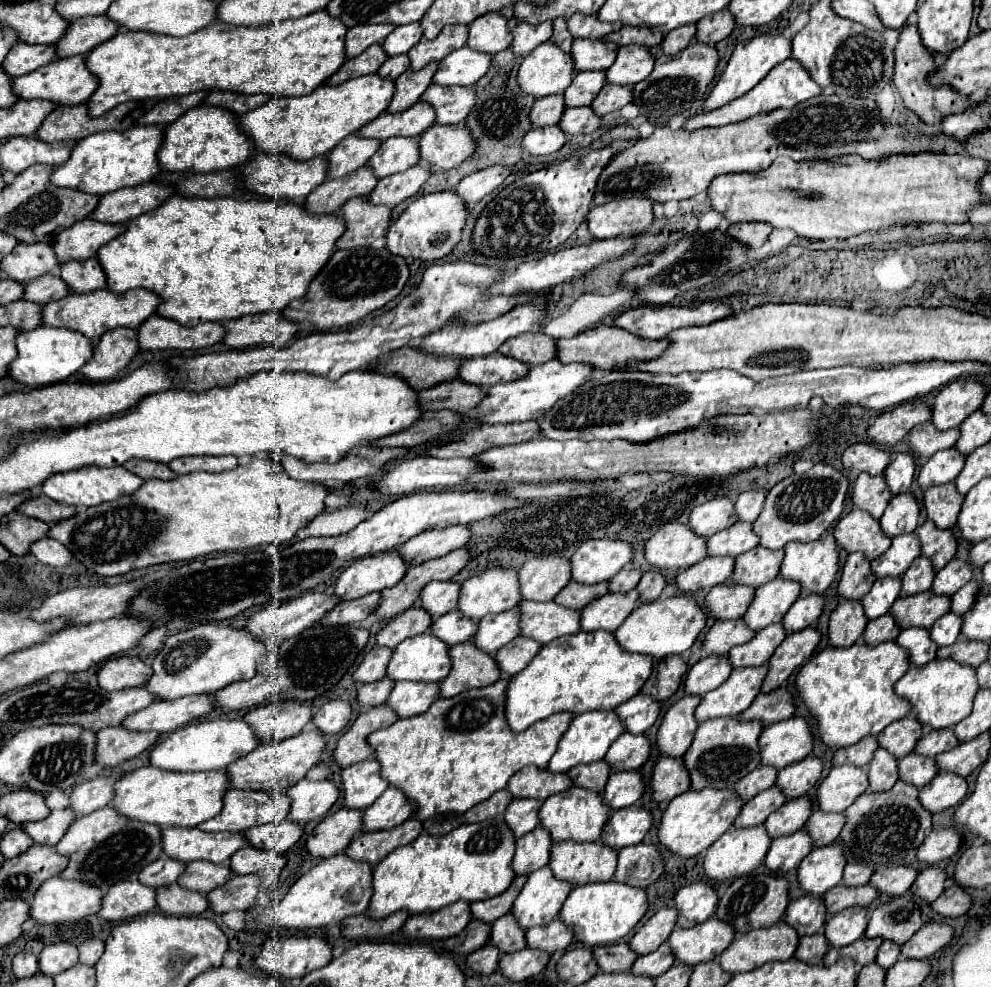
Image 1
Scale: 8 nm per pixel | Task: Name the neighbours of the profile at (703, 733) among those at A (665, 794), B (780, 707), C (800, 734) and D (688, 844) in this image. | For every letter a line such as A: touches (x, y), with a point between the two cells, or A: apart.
A: touches (686, 772)
B: touches (750, 720)
C: touches (759, 746)
D: touches (711, 788)

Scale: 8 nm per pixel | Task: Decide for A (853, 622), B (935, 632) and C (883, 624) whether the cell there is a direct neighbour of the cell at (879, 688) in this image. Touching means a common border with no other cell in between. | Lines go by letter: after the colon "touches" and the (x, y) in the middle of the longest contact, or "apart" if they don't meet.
A: touches (844, 646)
B: apart
C: touches (877, 644)

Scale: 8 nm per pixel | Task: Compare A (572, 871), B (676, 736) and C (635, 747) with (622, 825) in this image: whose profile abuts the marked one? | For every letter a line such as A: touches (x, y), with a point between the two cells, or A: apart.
A: touches (608, 846)
B: apart
C: apart

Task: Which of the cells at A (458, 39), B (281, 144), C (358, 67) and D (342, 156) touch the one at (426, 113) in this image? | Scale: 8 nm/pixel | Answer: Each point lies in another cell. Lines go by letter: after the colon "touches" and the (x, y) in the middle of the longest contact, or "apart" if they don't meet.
A: apart
B: touches (370, 121)
C: apart
D: touches (368, 137)

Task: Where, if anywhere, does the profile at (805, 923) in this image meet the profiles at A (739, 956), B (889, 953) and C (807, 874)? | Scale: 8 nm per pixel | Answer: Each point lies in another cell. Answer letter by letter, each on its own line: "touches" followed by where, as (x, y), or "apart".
A: touches (792, 928)
B: apart
C: touches (813, 894)

